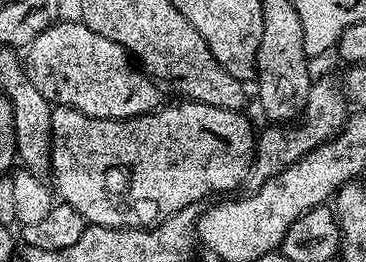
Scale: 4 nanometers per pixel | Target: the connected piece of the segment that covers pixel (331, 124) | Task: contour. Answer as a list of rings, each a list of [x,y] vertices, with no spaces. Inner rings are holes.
[[[316,79],[311,85],[307,95],[306,105],[301,113],[303,125],[298,124],[283,127],[279,124],[268,125],[263,132],[260,131],[256,139],[255,157],[252,160],[252,170],[249,180],[252,185],[258,186],[264,183],[269,177],[273,177],[283,168],[292,165],[305,154],[312,152],[318,144],[331,139],[337,132],[343,130],[343,125],[349,119],[348,101],[345,99],[345,92],[338,83],[331,80]],[[293,127],[293,128],[291,128]],[[282,128],[287,128],[283,130]]]

